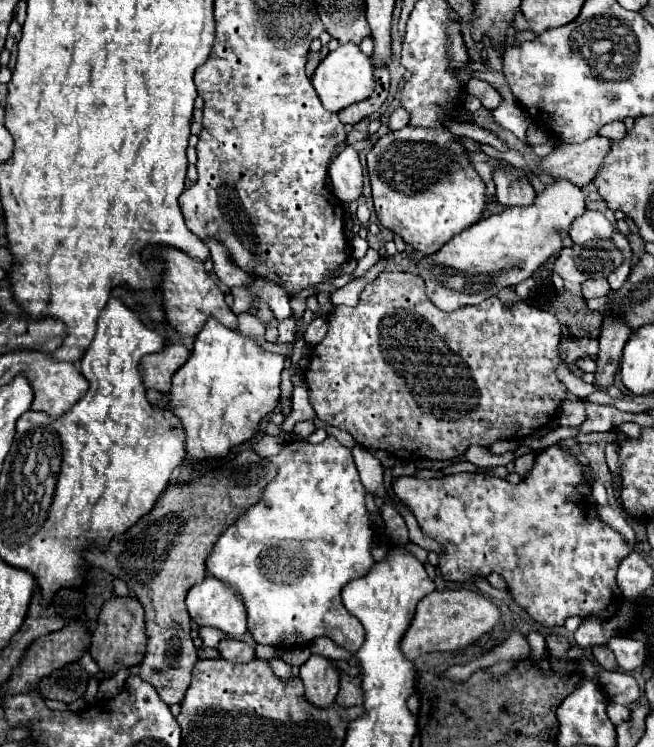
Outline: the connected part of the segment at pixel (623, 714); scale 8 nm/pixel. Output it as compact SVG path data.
M610 702L608 708L606 708L606 712L608 712L608 718L612 720L614 726L618 726L618 724L622 724L622 722L626 722L630 718L630 708L622 706L622 704Z

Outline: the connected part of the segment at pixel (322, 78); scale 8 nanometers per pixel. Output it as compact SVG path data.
M344 44L338 46L334 52L330 52L312 74L312 84L320 96L320 102L330 112L340 112L342 108L360 102L374 92L374 76L372 76L372 60L356 46L356 44Z

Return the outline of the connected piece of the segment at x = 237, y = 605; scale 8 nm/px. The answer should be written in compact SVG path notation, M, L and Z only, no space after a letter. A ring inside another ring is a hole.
M208 574L202 584L194 584L194 588L190 588L186 596L186 606L188 606L192 620L198 626L218 628L226 636L232 636L232 638L240 638L246 632L246 612L244 612L244 604L240 602L236 588L214 578L212 574Z

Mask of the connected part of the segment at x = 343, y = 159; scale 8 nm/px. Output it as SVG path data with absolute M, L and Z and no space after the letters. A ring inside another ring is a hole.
M346 146L330 164L330 182L334 194L342 202L352 202L362 194L362 164L358 160L358 152L352 146Z

